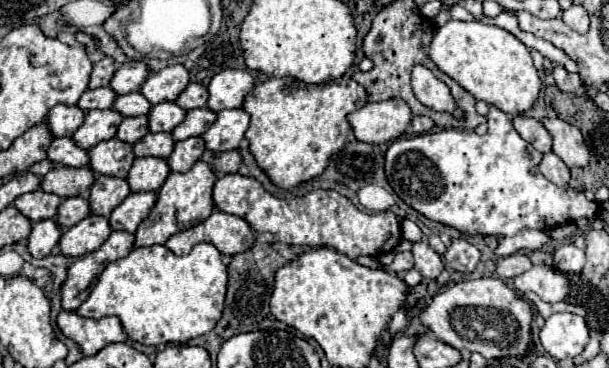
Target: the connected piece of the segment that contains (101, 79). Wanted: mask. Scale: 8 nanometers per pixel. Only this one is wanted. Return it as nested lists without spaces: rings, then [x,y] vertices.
[[[103,57],[101,61],[97,61],[93,65],[89,89],[97,89],[97,87],[103,87],[103,85],[109,85],[113,75],[115,75],[115,61],[113,61],[113,57]]]

